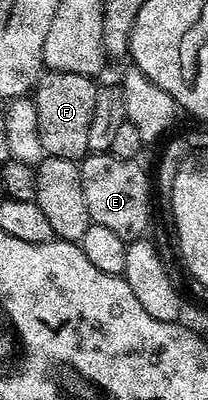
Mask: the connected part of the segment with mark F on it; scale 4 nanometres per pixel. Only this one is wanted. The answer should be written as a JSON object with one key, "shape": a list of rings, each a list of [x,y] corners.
{"shape":[[[45,70],[36,80],[34,102],[38,109],[38,137],[45,155],[77,161],[89,154],[90,121],[93,120],[97,84],[87,75]]]}

